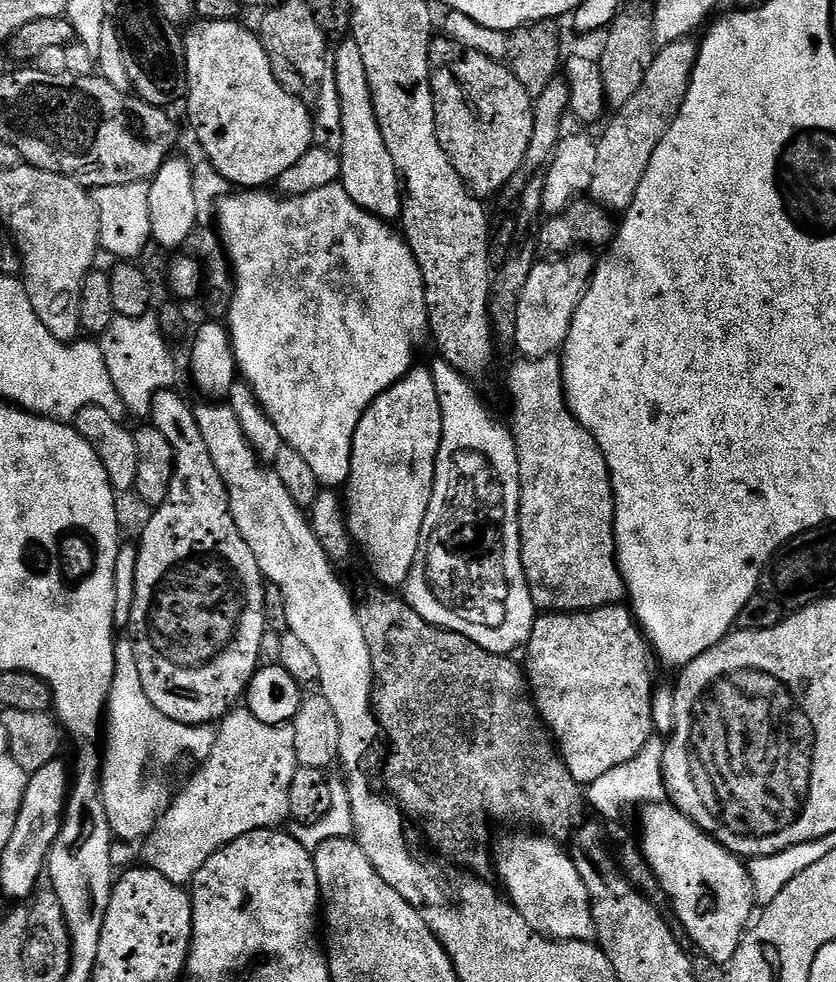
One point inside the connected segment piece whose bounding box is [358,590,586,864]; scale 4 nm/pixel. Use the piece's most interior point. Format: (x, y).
(465, 741)

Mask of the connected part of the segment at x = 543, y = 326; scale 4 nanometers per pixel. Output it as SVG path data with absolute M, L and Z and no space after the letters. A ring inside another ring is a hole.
M577 250L559 258L544 258L536 262L526 279L526 286L522 286L522 294L518 298L518 326L514 348L520 351L519 355L526 360L537 360L559 353L564 347L568 331L572 325L574 314L586 294L589 284L592 283L592 274L596 271L597 257L588 250Z

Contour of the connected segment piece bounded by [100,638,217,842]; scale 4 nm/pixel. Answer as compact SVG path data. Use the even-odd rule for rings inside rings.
M131 639L116 640L116 661L114 662L114 682L110 686L106 709L106 739L102 744L102 763L100 765L100 801L110 822L110 830L117 841L143 841L154 830L162 814L172 805L174 788L164 780L148 780L148 767L151 764L176 764L183 756L193 756L196 762L203 762L214 750L217 729L210 724L183 724L166 718L142 690L142 674L138 674L136 645Z

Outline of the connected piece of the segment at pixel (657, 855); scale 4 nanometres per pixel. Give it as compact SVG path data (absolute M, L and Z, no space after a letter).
M665 802L663 804L650 804L643 809L644 812L644 840L642 836L642 847L644 849L644 859L648 861L648 864L654 870L654 874L658 878L660 887L664 890L664 895L668 897L670 901L671 911L676 911L676 916L680 919L682 927L688 931L688 936L694 943L700 947L699 951L705 956L709 956L716 964L728 965L734 958L734 954L738 950L740 940L744 937L745 932L748 931L750 925L754 920L754 912L752 916L752 908L757 907L756 895L754 894L754 886L752 885L752 879L748 873L748 865L741 857L734 855L732 852L727 852L724 847L716 841L713 836L708 836L701 830L697 824L689 816L683 816L677 808L672 807L671 803Z

